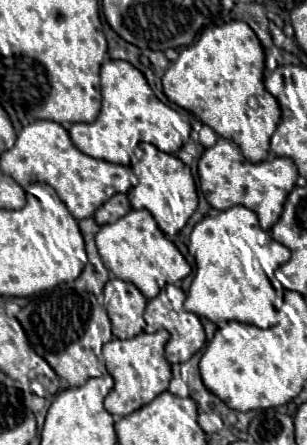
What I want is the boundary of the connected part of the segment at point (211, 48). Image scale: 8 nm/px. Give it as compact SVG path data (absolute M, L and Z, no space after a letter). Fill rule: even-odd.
M230 21L204 29L192 45L184 47L178 61L166 69L162 85L172 103L194 111L220 137L232 139L250 163L260 163L268 157L270 137L280 121L278 101L264 89L264 69L264 49L256 33L244 21Z

